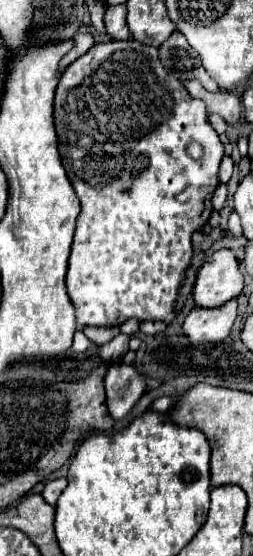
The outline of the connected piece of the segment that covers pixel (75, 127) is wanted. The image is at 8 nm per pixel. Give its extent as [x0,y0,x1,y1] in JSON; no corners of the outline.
[54,40,224,326]

